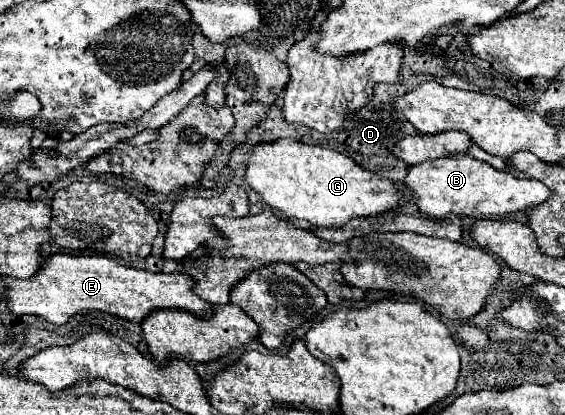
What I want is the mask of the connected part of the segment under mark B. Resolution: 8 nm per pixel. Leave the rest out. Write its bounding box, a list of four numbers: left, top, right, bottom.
[405,156,549,220]

